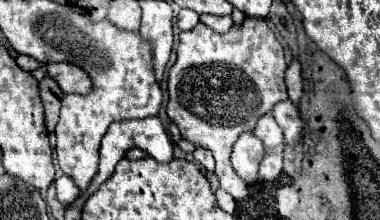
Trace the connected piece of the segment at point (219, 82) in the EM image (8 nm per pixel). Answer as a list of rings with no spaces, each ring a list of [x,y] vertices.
[[[245,16],[243,24],[233,24],[227,32],[219,34],[211,30],[205,24],[197,24],[191,30],[185,30],[179,34],[179,48],[177,48],[177,62],[173,64],[169,72],[169,104],[167,104],[167,116],[171,122],[179,128],[181,136],[195,146],[211,150],[217,166],[215,174],[219,178],[219,184],[225,192],[229,192],[235,200],[243,200],[247,196],[247,184],[235,174],[231,166],[231,148],[239,134],[249,132],[255,128],[257,120],[271,112],[271,108],[277,102],[287,100],[287,88],[285,88],[285,70],[287,62],[283,56],[281,44],[275,40],[273,30],[267,26],[265,18],[257,16]]]

